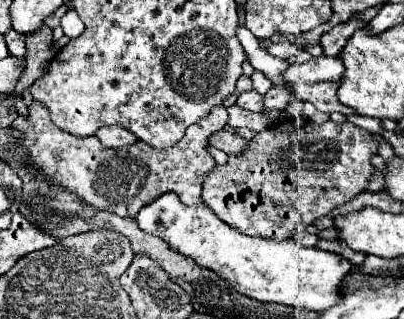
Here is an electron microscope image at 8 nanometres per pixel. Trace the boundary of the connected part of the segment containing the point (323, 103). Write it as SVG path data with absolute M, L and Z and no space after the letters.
M315 82L315 84L299 84L293 88L295 98L311 102L321 112L341 112L345 116L353 114L345 104L339 104L335 92L339 88L339 82Z

